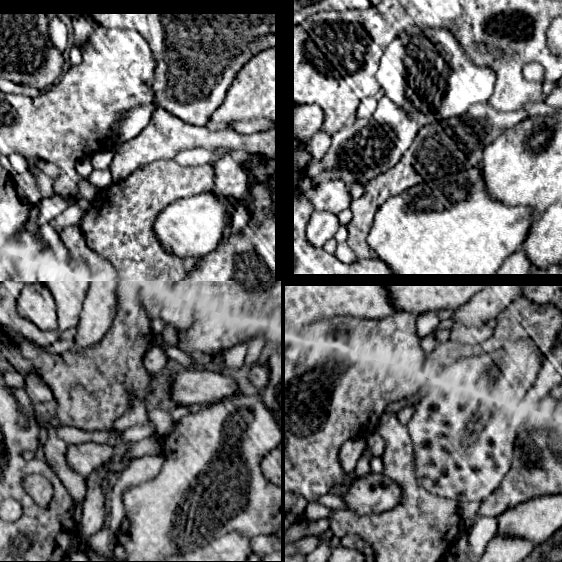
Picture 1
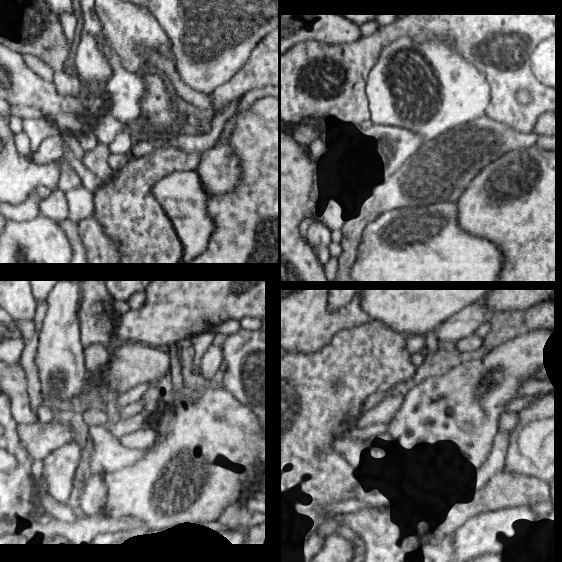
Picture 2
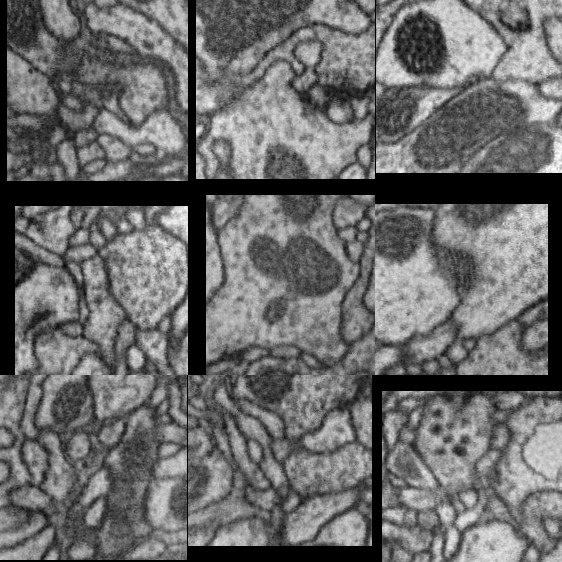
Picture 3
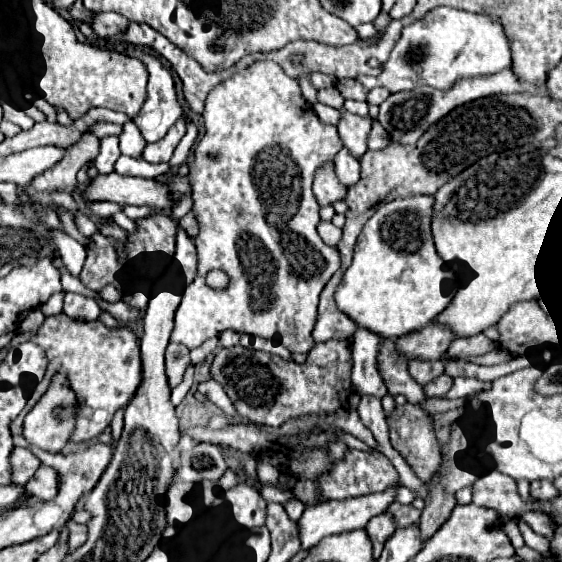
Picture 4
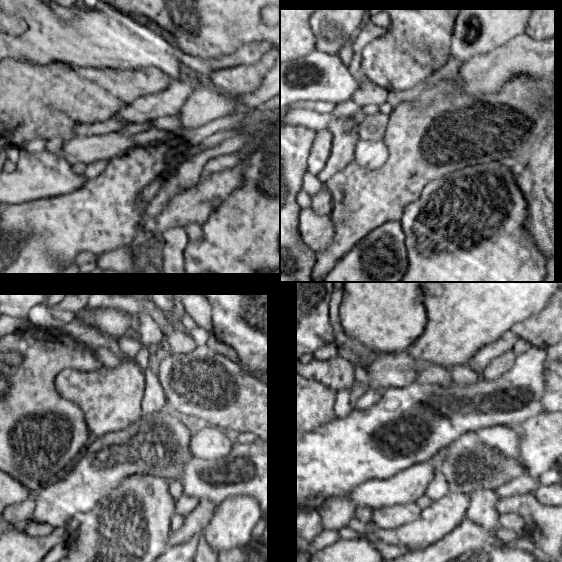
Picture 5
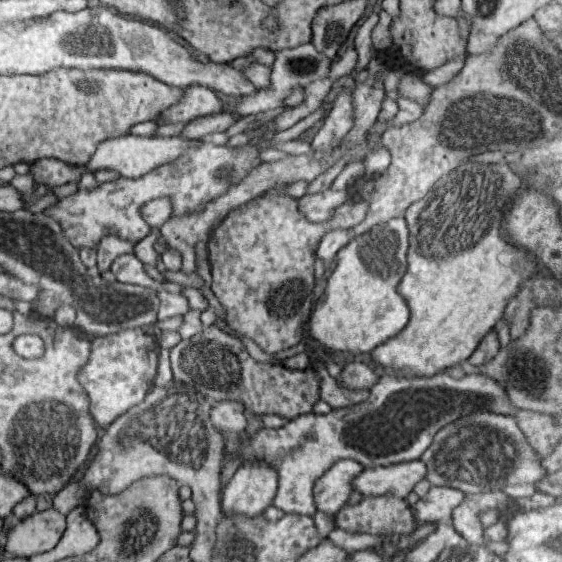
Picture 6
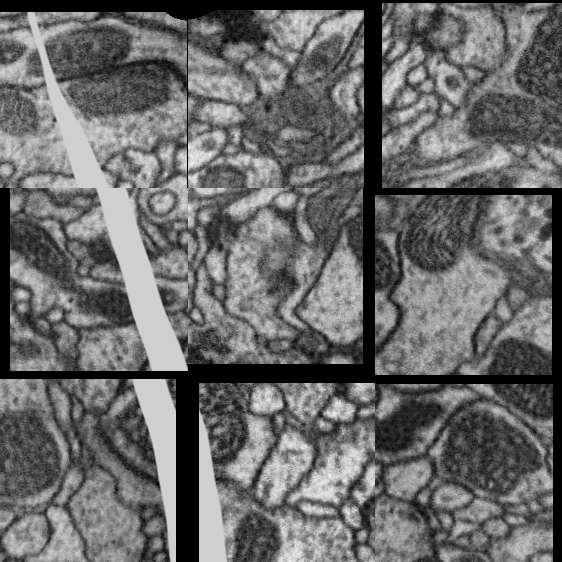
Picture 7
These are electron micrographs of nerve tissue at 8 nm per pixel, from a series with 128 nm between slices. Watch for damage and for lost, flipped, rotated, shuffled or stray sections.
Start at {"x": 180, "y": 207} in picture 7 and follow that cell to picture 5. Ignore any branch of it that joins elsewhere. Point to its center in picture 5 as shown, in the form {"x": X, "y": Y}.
{"x": 36, "y": 240}

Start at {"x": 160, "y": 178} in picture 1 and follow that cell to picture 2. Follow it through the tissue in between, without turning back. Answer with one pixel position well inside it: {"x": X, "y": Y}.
{"x": 150, "y": 250}

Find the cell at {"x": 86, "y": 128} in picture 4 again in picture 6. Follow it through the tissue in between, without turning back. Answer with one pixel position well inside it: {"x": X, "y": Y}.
{"x": 198, "y": 102}

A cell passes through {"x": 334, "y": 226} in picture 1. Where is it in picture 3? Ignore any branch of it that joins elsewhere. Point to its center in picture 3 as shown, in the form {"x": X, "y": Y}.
{"x": 347, "y": 213}

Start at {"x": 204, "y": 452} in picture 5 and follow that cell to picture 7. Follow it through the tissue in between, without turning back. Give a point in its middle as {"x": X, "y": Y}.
{"x": 266, "y": 399}

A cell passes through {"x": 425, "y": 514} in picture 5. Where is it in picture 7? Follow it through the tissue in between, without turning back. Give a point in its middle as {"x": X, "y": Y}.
{"x": 450, "y": 497}

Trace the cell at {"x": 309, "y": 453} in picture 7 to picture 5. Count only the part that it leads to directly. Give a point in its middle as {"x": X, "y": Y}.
{"x": 235, "y": 519}

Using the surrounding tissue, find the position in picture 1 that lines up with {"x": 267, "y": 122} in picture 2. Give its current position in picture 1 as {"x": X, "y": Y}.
{"x": 255, "y": 150}

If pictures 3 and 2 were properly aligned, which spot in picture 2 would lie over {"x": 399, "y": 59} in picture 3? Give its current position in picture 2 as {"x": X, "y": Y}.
{"x": 390, "y": 89}

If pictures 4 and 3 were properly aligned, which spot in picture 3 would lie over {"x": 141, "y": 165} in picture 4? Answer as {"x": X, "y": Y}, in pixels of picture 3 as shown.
{"x": 147, "y": 158}

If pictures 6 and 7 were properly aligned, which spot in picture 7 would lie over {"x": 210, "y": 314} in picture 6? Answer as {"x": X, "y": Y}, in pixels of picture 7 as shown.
{"x": 212, "y": 299}

